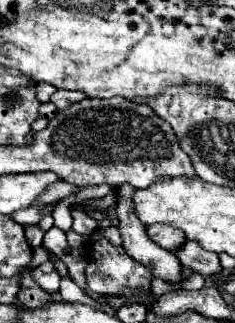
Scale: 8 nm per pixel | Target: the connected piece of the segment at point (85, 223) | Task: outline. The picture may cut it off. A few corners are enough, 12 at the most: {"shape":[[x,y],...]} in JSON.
{"shape":[[73,210],[72,229],[83,236],[97,228],[85,212]]}

